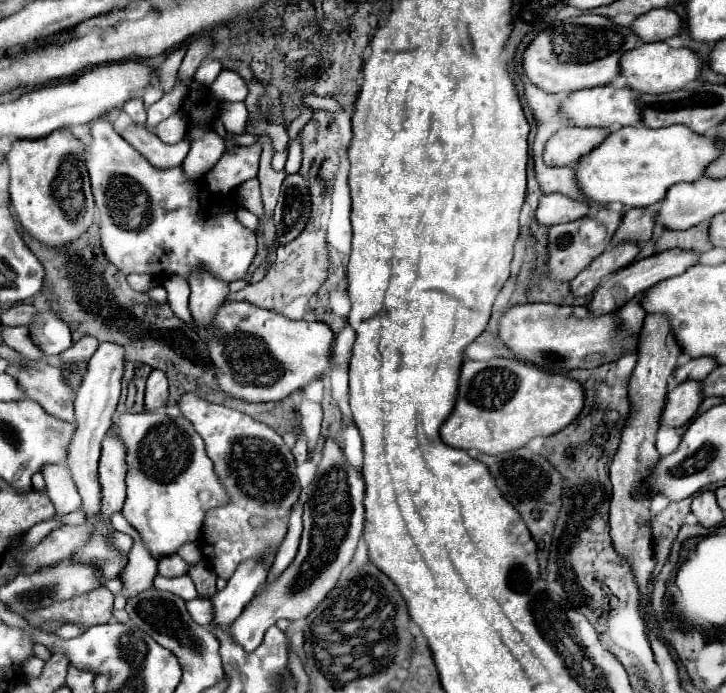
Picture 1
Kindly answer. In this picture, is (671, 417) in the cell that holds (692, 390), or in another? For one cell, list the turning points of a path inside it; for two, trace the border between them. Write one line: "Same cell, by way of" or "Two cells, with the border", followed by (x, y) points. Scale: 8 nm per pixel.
Same cell, by way of (678, 411)

